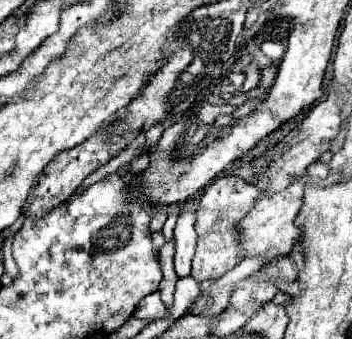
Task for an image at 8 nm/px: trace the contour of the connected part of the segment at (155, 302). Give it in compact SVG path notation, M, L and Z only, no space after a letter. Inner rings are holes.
M153 292L153 294L145 296L145 298L139 302L139 306L137 306L137 310L133 312L133 316L135 316L135 318L141 318L141 320L147 320L147 322L157 322L157 320L163 320L163 318L169 316L169 308L161 302L159 294Z

